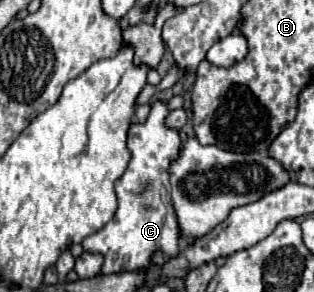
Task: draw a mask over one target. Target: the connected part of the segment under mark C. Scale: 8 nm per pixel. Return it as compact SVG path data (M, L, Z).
M156 102L150 108L148 120L144 124L130 126L128 150L132 154L132 160L126 172L116 180L118 210L104 228L82 240L86 252L104 254L102 274L148 270L148 266L152 266L154 252L162 252L164 260L170 260L182 250L182 230L168 190L168 166L180 152L180 138L176 130L168 130L164 126L166 116L166 104Z

